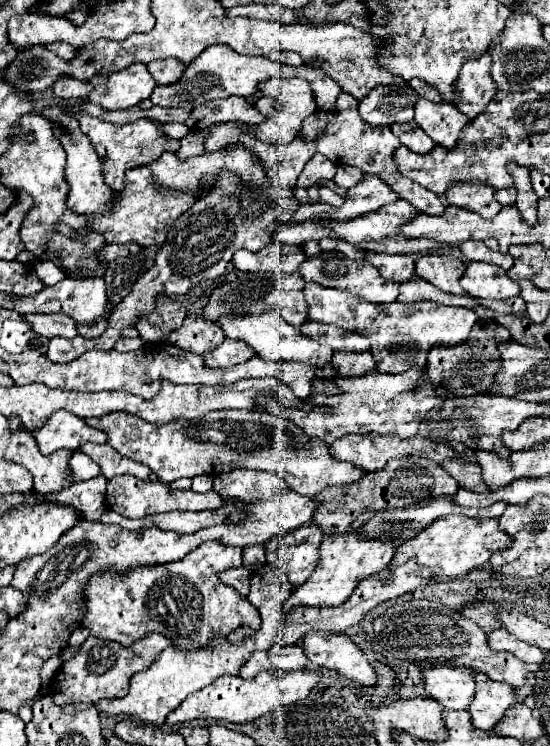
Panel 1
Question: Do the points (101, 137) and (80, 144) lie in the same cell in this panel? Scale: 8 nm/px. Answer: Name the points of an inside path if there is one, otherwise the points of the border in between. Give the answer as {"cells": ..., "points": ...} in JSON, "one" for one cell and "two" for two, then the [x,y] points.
{"cells":"two","points":[[75,116],[82,133],[90,138],[100,158],[104,183],[107,183],[107,186],[115,192]]}

